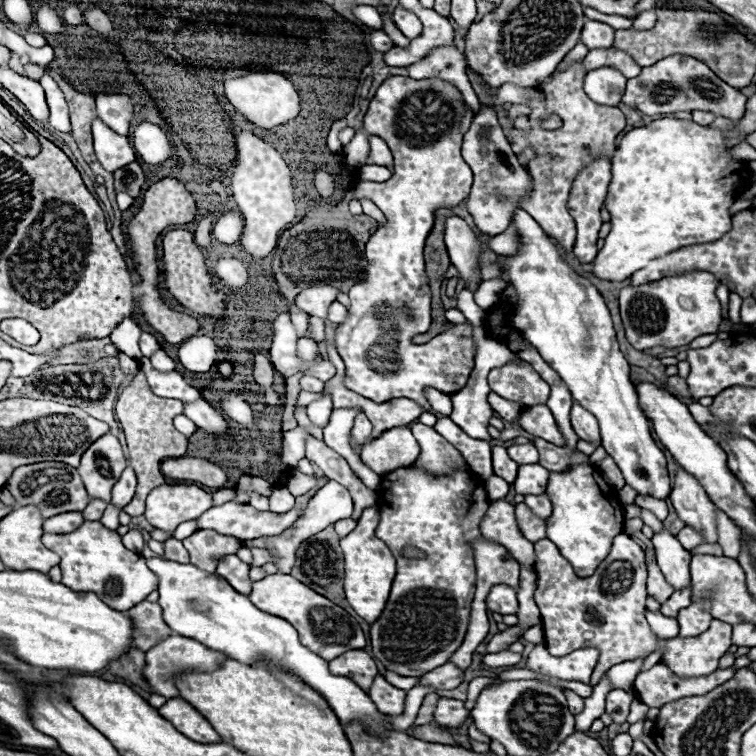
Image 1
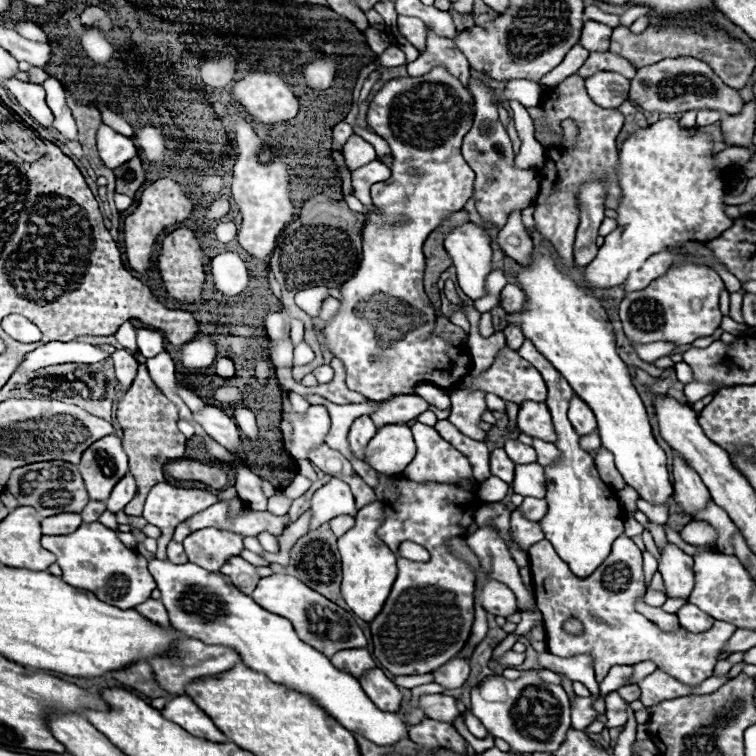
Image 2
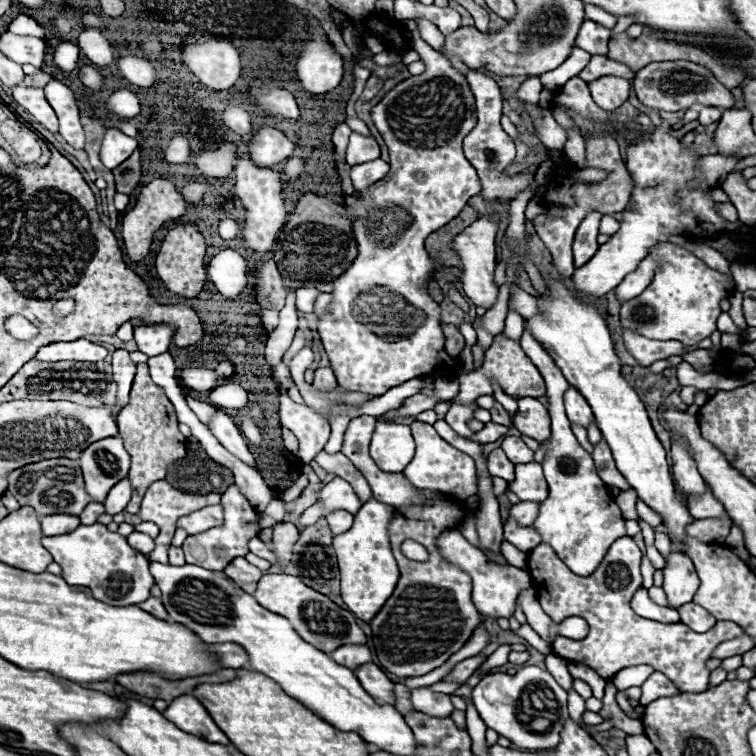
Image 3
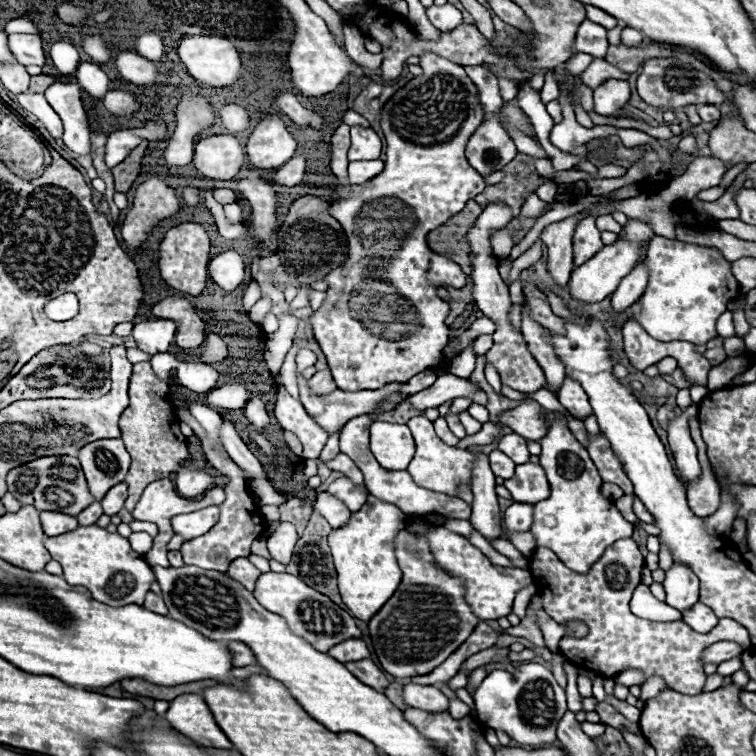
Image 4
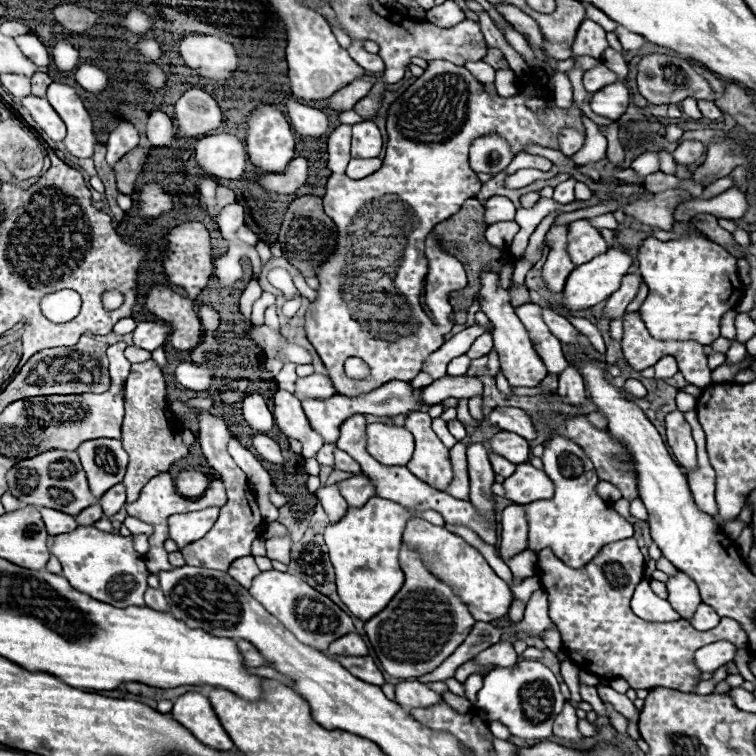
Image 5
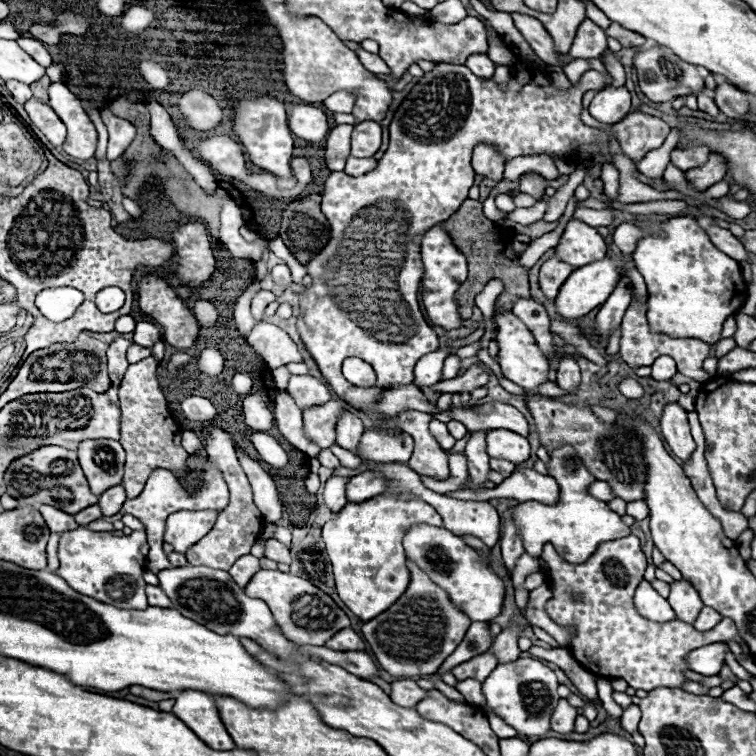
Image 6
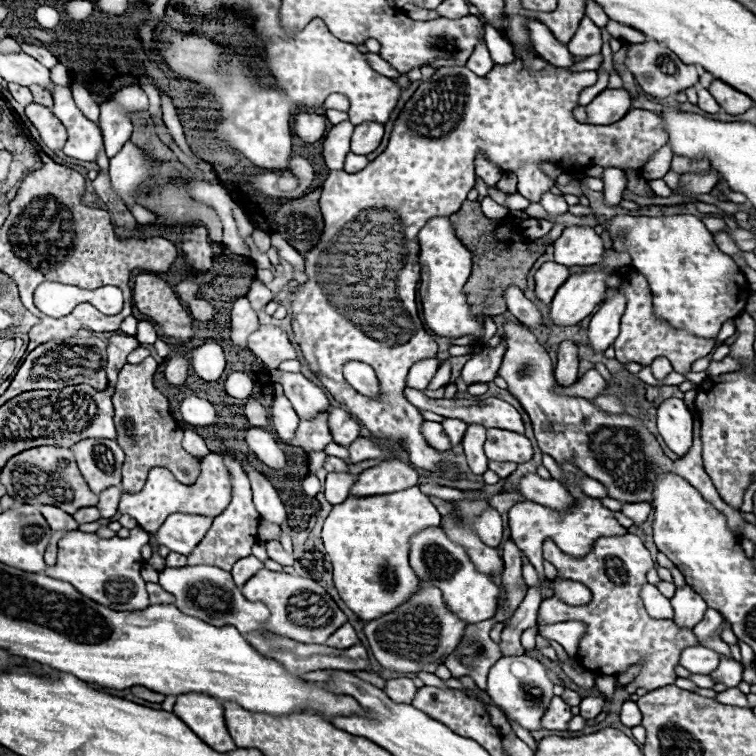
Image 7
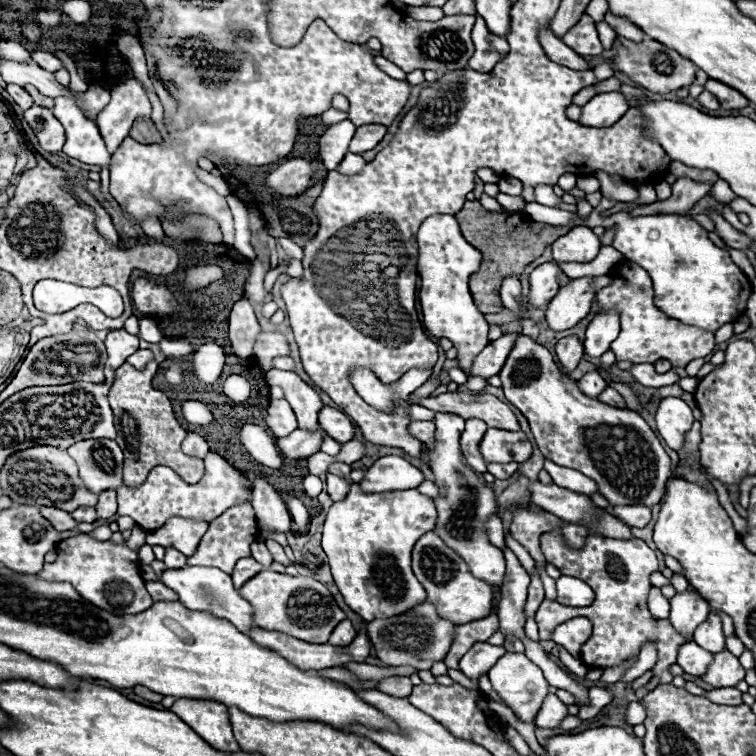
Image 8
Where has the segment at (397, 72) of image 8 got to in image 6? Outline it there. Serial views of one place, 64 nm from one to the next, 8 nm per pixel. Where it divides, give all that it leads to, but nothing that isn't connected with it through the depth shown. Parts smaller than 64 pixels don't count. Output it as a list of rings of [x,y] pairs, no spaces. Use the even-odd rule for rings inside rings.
[[[358,48],[356,54],[360,56],[362,64],[364,64],[370,72],[374,72],[374,74],[390,74],[390,68],[386,66],[386,62],[382,62],[382,58],[380,58],[378,54],[370,54],[370,52],[362,50],[362,48]]]

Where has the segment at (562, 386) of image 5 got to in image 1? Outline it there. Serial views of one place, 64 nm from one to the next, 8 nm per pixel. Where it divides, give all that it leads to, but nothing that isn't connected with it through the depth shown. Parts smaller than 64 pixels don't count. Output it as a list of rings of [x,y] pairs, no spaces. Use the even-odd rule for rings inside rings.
[[[578,402],[572,404],[570,420],[572,420],[574,432],[576,432],[582,440],[588,440],[588,442],[600,440],[600,432],[598,432],[598,422],[596,422],[596,418],[594,418],[586,408],[578,406]]]

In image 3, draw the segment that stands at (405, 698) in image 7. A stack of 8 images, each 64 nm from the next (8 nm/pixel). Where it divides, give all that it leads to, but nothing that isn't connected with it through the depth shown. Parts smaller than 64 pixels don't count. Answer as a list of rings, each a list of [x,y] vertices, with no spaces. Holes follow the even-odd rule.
[[[414,688],[410,690],[410,702],[416,710],[434,716],[434,718],[446,718],[452,714],[454,706],[450,702],[448,694],[432,692],[430,688]]]

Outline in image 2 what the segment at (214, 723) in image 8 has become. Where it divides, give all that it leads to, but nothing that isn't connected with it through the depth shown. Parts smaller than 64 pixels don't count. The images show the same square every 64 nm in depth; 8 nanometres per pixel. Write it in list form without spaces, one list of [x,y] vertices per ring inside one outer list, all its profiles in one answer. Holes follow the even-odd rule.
[[[176,696],[172,698],[164,710],[162,716],[166,720],[176,722],[180,728],[184,728],[186,732],[190,732],[192,736],[210,740],[210,742],[228,742],[228,738],[214,726],[214,722],[198,708],[194,706],[194,702],[190,702],[190,698],[186,696]]]

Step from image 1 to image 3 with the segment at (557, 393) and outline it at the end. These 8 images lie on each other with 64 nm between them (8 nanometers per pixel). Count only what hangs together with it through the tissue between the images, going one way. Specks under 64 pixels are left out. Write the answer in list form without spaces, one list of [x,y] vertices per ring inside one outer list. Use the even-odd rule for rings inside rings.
[[[524,330],[520,344],[526,356],[538,366],[538,370],[546,380],[546,396],[550,402],[548,410],[552,418],[552,436],[546,442],[542,442],[546,448],[542,466],[550,494],[544,502],[540,502],[534,528],[542,536],[542,542],[552,546],[554,552],[562,558],[562,562],[566,562],[566,566],[574,574],[588,576],[602,562],[610,544],[626,536],[626,520],[622,518],[614,502],[614,496],[606,490],[606,484],[598,478],[590,454],[578,444],[576,436],[570,430],[570,420],[566,418],[562,402],[562,396],[568,390],[566,378],[562,376],[558,366],[554,366],[550,354],[546,354],[546,348],[542,348],[528,330]]]

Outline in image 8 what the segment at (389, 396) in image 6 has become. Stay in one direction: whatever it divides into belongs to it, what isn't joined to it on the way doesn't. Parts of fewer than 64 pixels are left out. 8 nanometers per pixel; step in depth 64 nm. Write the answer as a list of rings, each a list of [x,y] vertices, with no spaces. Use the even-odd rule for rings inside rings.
[[[446,392],[440,396],[428,396],[420,400],[420,406],[434,412],[458,414],[462,418],[480,418],[490,428],[520,430],[520,424],[508,404],[500,402],[492,394],[472,394],[472,392]]]

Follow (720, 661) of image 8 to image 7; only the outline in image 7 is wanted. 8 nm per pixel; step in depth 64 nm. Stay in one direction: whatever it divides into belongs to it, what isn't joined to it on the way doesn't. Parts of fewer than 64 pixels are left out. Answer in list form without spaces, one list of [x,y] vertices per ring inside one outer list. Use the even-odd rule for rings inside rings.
[[[722,656],[722,662],[718,664],[718,670],[714,670],[714,674],[710,674],[710,678],[714,682],[726,684],[728,688],[738,686],[740,680],[742,680],[742,666],[734,658]]]

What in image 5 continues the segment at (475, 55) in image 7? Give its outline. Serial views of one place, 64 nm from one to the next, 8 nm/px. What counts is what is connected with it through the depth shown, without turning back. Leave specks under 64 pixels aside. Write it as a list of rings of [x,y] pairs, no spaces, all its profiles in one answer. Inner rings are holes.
[[[478,60],[478,62],[466,62],[464,64],[472,74],[474,74],[474,78],[476,80],[480,80],[484,86],[488,86],[488,88],[494,88],[494,68],[490,66],[490,64],[486,64],[484,60]]]

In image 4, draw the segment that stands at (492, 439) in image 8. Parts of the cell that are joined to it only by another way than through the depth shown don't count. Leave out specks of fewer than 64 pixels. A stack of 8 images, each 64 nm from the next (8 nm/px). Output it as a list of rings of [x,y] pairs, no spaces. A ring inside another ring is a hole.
[[[506,434],[498,440],[498,450],[502,450],[508,458],[512,458],[516,464],[524,464],[530,458],[526,440],[518,434]]]

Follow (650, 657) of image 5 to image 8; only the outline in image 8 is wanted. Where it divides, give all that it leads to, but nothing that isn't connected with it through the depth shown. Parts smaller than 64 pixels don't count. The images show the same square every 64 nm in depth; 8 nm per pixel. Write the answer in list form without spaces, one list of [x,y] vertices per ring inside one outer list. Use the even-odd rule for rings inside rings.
[[[554,530],[554,532],[546,532],[540,538],[542,544],[542,552],[546,556],[546,560],[550,564],[554,564],[562,574],[566,576],[574,576],[584,580],[588,586],[592,586],[596,598],[590,606],[584,608],[568,608],[562,606],[558,602],[550,602],[546,600],[538,612],[536,612],[536,622],[538,622],[538,632],[540,632],[540,640],[552,640],[552,632],[556,630],[556,626],[564,624],[566,620],[572,620],[576,616],[586,616],[592,620],[594,632],[592,636],[582,644],[582,662],[590,668],[610,668],[620,664],[622,660],[634,656],[640,652],[640,646],[646,640],[658,640],[658,662],[652,668],[654,678],[658,678],[660,684],[668,684],[672,682],[672,674],[668,672],[670,664],[676,662],[676,652],[678,646],[682,642],[688,642],[692,638],[680,636],[678,632],[674,632],[674,628],[670,621],[660,621],[652,618],[646,606],[646,598],[650,592],[650,574],[660,570],[658,558],[654,554],[652,548],[648,548],[642,540],[638,538],[630,538],[630,540],[612,540],[612,538],[604,538],[600,534],[592,534],[584,540],[582,548],[570,548],[566,546],[566,542],[562,540],[562,532]]]

